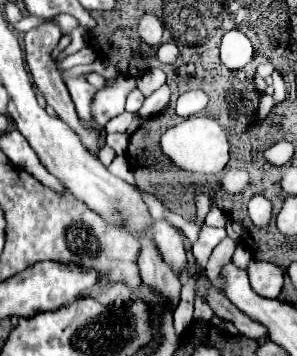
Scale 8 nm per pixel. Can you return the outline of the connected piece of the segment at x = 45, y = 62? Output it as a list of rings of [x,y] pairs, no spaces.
[[[42,23],[42,25],[34,27],[34,29],[30,29],[30,31],[26,33],[26,37],[24,37],[26,63],[28,63],[28,67],[30,67],[34,85],[36,85],[38,91],[44,95],[46,103],[58,113],[58,117],[60,117],[62,121],[66,121],[66,123],[78,133],[78,137],[86,143],[86,147],[88,147],[90,151],[98,153],[98,149],[100,149],[100,137],[98,137],[98,131],[86,127],[86,125],[78,119],[78,115],[76,115],[76,111],[74,111],[74,103],[72,103],[72,99],[70,99],[70,95],[68,95],[68,89],[66,89],[64,81],[62,81],[62,73],[60,73],[60,69],[56,67],[56,61],[52,59],[52,51],[54,51],[54,47],[58,45],[60,37],[62,37],[62,33],[60,33],[60,29],[58,29],[54,23]]]

